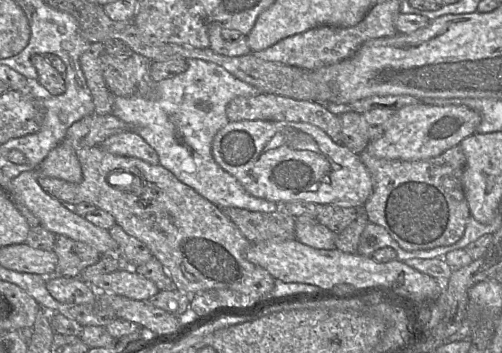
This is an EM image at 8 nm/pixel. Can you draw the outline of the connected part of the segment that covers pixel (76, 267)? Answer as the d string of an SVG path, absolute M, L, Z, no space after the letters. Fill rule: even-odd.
M57 235L53 250L58 257L55 274L65 277L79 277L85 268L95 264L102 257L102 254L94 247L64 235Z

